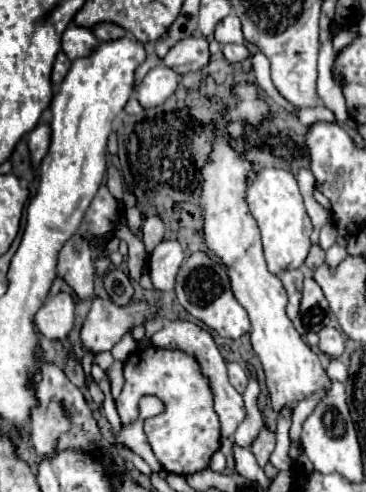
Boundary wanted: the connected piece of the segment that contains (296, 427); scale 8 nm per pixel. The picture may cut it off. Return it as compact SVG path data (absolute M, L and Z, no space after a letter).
M315 393L313 397L301 401L295 411L293 411L293 419L291 419L291 429L289 429L289 435L291 435L291 441L295 445L301 445L301 427L303 427L303 421L313 413L315 405L317 405L317 399L321 397L323 393Z

